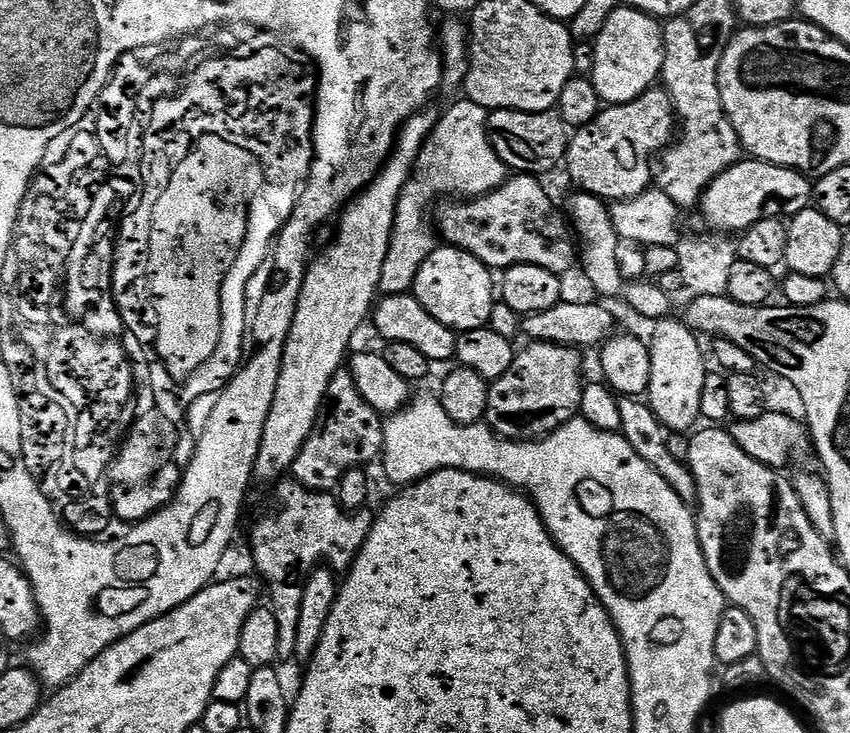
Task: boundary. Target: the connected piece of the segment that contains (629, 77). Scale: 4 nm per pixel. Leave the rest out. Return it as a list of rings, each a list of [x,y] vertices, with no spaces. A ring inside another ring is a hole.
[[[618,6],[593,43],[592,84],[605,105],[629,104],[661,79],[664,70],[664,30],[661,21],[637,8]]]

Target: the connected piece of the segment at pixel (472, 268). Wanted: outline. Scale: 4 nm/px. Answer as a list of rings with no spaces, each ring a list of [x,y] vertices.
[[[437,246],[430,258],[422,262],[411,295],[418,302],[422,302],[425,310],[447,328],[457,333],[469,332],[485,327],[490,318],[494,303],[492,276],[490,269],[478,258],[474,258],[474,254],[464,251],[463,248]]]

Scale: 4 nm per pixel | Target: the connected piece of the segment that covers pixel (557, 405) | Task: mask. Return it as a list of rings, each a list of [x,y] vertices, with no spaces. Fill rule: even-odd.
[[[532,342],[529,348],[520,348],[514,362],[502,378],[491,381],[488,389],[488,410],[490,426],[497,436],[504,436],[507,440],[539,440],[555,429],[560,428],[579,413],[585,381],[580,380],[581,349],[568,348],[564,344],[542,344]]]

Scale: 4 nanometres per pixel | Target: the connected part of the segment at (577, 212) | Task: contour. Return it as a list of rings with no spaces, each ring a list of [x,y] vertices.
[[[573,191],[568,200],[566,216],[578,241],[578,264],[584,267],[584,276],[592,283],[596,292],[604,296],[616,296],[624,288],[624,272],[620,269],[620,260],[616,251],[622,247],[622,241],[612,221],[611,207],[600,197],[589,192]]]

